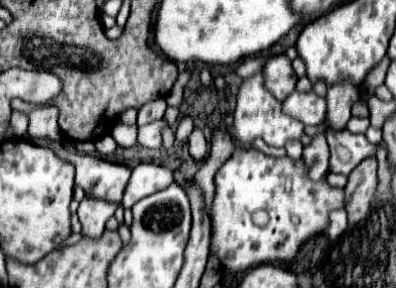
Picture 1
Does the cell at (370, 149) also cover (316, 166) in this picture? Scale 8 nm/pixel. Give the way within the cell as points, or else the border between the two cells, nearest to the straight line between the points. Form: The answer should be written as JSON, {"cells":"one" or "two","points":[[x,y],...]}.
{"cells":"two","points":[[325,134],[325,137],[328,142],[328,147],[330,148],[330,172]]}

